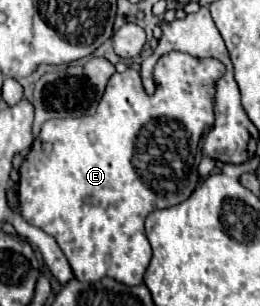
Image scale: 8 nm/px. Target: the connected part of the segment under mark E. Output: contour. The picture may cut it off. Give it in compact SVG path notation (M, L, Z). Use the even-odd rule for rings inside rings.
M169 52L165 54L161 60L167 60L167 68L159 68L157 70L157 90L153 96L149 96L145 90L143 90L143 84L141 84L141 76L135 68L127 68L123 74L113 74L109 84L107 84L107 90L99 102L99 108L93 116L81 116L81 118L53 118L53 120L47 120L43 126L41 126L41 134L39 138L33 142L31 146L31 152L29 156L23 160L21 168L19 168L19 188L17 188L17 196L19 196L19 212L21 216L41 228L43 232L47 232L49 236L53 236L59 244L59 248L63 250L63 254L67 256L67 262L75 274L77 280L85 282L85 284L91 284L91 282L97 282L105 276L125 284L125 286L137 286L143 282L143 276L145 276L145 270L149 266L149 260L151 260L151 246L145 238L145 218L157 208L157 210L163 210L163 208L171 208L171 206L177 206L181 202L185 202L197 188L199 184L199 174L197 174L197 166L201 162L201 150L199 150L199 142L201 142L201 136L205 136L209 132L209 128L213 126L213 82L217 78L223 76L225 68L219 60L197 60L197 58L191 58L189 54L183 54L183 52Z

